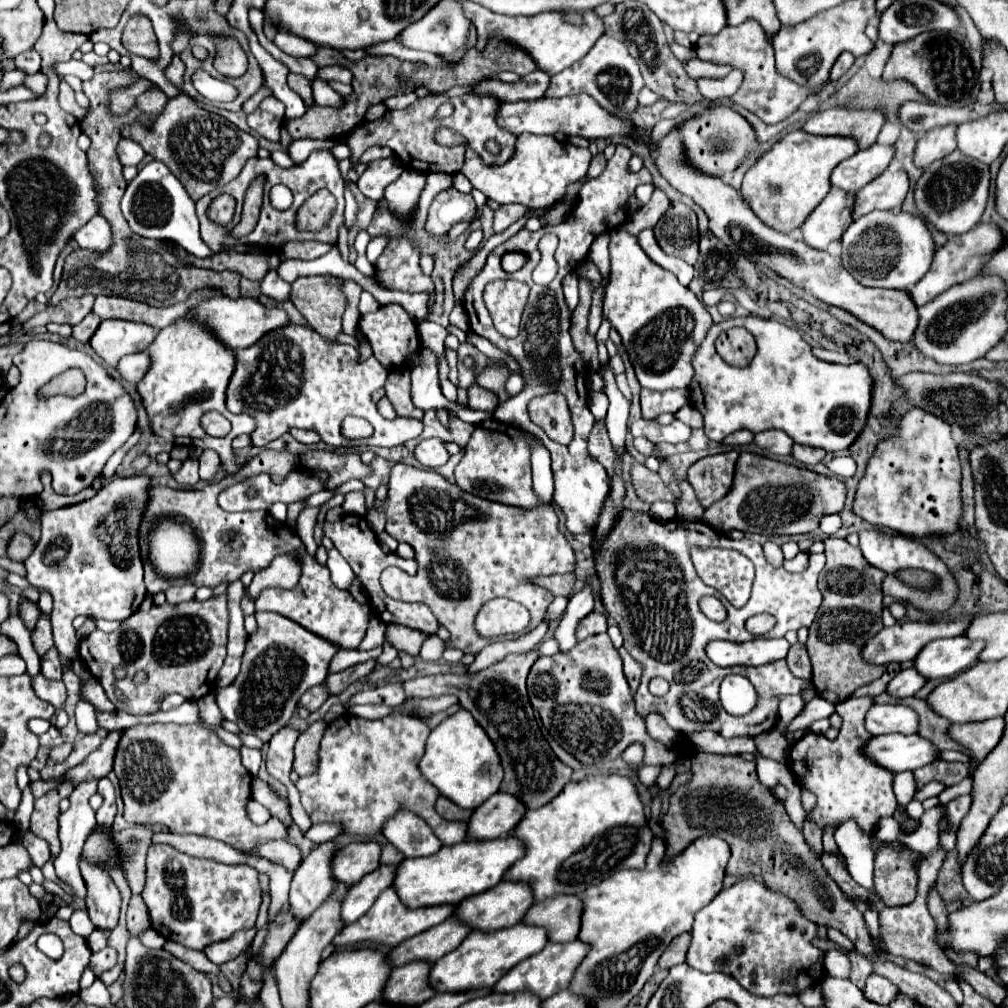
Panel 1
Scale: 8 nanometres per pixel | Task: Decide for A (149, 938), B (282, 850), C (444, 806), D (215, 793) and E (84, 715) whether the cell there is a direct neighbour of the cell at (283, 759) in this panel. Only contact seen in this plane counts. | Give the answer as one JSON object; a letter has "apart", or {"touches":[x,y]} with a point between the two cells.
{"A":"apart","B":"apart","C":"apart","D":"apart","E":"apart"}

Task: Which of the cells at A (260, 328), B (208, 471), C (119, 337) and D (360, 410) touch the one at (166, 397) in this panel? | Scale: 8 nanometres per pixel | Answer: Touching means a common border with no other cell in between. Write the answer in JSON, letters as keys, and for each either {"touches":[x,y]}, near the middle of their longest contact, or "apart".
{"A":{"touches":[212,331]},"B":{"touches":[215,452]},"C":{"touches":[154,340]},"D":{"touches":[225,399]}}

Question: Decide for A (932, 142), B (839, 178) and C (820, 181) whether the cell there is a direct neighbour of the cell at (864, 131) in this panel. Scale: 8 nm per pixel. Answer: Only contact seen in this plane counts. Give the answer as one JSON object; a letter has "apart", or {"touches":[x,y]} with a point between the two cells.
{"A":"apart","B":{"touches":[867,147]},"C":{"touches":[833,134]}}

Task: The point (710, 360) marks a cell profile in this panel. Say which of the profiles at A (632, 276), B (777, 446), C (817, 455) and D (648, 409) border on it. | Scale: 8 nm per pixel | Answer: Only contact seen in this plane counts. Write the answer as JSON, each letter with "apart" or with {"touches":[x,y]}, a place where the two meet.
{"A":{"touches":[695,353]},"B":{"touches":[778,429]},"C":{"touches":[813,446]},"D":{"touches":[688,395]}}

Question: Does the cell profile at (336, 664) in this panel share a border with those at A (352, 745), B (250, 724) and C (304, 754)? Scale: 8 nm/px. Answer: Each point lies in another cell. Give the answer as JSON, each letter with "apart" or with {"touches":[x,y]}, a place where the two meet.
{"A":"apart","B":{"touches":[330,660]},"C":"apart"}

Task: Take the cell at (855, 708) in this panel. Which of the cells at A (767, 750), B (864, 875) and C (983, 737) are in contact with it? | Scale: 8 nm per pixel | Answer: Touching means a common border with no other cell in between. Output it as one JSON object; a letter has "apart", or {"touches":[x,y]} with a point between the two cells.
{"A":{"touches":[788,754]},"B":{"touches":[857,825]},"C":"apart"}

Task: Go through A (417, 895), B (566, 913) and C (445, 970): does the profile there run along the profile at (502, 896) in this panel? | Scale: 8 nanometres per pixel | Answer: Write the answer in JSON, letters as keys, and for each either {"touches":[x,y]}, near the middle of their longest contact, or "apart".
{"A":{"touches":[479,894]},"B":{"touches":[528,910]},"C":{"touches":[497,929]}}

